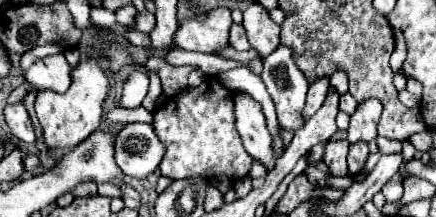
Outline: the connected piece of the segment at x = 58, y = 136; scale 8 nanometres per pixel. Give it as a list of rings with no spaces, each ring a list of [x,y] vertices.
[[[81,60],[71,74],[73,74],[73,82],[65,94],[41,90],[35,100],[35,112],[41,122],[43,142],[47,148],[71,150],[101,126],[101,114],[103,114],[101,104],[109,92],[109,82],[105,72],[99,68],[95,60]]]

